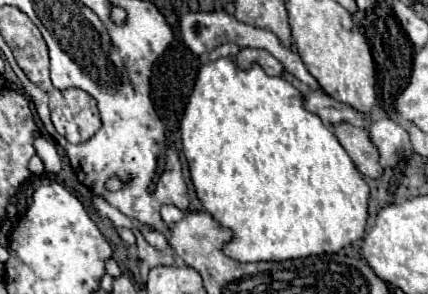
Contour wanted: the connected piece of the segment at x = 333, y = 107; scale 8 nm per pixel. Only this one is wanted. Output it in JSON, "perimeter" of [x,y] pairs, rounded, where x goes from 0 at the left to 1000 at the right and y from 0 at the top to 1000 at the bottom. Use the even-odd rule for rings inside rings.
{"perimeter":[[[734,303],[724,310],[720,323],[706,330],[710,344],[710,371],[720,371],[724,384],[743,391],[752,405],[752,418],[762,425],[766,412],[780,425],[780,418],[794,418],[794,412],[813,412],[832,432],[855,432],[855,418],[864,418],[864,391],[846,391],[846,384],[832,384],[822,364],[813,357],[799,357],[790,344],[780,344],[771,323],[762,323],[752,303]]]}

